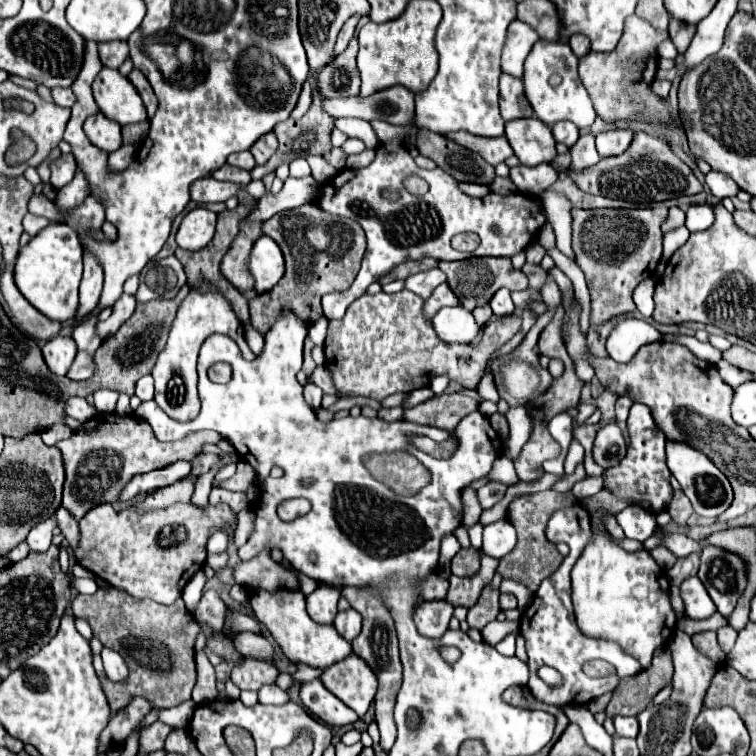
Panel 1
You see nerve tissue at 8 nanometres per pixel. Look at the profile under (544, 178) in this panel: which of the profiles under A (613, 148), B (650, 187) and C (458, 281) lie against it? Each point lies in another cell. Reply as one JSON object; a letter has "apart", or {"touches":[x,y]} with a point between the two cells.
{"A":"apart","B":{"touches":[554,167]},"C":"apart"}

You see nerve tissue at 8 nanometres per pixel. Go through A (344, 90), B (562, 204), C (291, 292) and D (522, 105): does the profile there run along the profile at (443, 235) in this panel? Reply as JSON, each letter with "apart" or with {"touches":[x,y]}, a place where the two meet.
{"A":"apart","B":{"touches":[543,209]},"C":{"touches":[362,257]},"D":"apart"}

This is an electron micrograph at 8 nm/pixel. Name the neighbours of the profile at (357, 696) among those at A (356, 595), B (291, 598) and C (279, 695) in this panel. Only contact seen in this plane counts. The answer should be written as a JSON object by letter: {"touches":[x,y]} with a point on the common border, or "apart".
{"A":{"touches":[372,670]},"B":{"touches":[339,660]},"C":"apart"}

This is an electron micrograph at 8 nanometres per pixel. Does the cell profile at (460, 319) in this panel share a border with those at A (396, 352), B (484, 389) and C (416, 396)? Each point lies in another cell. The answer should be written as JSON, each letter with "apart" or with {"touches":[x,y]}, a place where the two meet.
{"A":{"touches":[440,339]},"B":"apart","C":"apart"}

